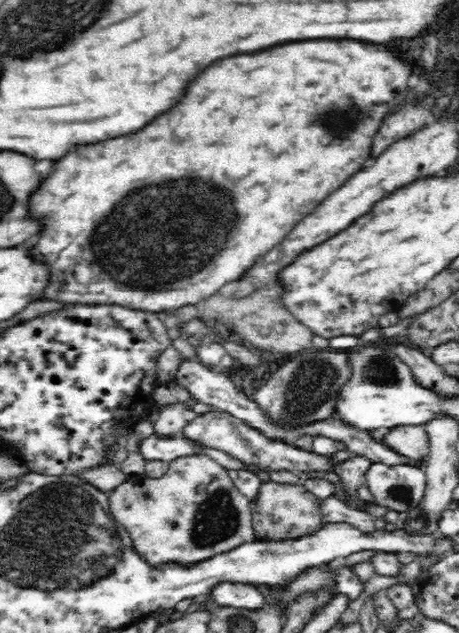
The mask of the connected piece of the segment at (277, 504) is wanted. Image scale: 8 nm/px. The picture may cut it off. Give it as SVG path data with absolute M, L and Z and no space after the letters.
M263 481L248 503L254 539L258 541L287 541L301 539L323 527L323 500L309 491L303 482Z

